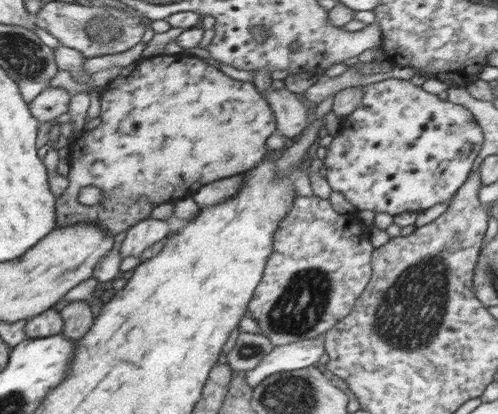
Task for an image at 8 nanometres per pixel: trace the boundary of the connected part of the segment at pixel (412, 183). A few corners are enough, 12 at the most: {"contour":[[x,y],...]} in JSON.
{"contour":[[364,88],[323,175],[358,211],[420,212],[476,167],[468,108]]}

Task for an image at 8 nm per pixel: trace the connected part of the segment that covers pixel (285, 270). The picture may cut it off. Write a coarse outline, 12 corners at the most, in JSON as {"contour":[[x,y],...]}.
{"contour":[[296,195],[250,316],[273,346],[324,335],[370,282],[355,211]]}

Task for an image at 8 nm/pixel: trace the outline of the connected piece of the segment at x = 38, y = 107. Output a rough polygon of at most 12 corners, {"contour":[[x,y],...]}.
{"contour":[[46,88],[32,103],[42,123],[68,113],[71,95]]}

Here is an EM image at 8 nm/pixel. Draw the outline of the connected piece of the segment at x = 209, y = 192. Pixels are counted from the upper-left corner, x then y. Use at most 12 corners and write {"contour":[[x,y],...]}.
{"contour":[[244,176],[205,184],[191,195],[201,209],[235,196]]}

